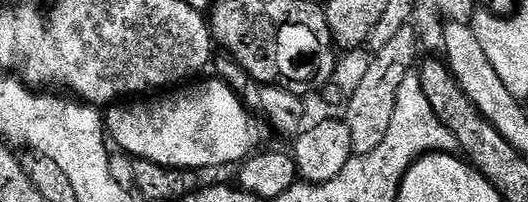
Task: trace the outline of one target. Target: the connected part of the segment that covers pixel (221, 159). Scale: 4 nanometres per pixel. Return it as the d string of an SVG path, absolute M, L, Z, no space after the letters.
M211 78L198 83L131 103L134 104L131 108L125 108L122 102L107 107L104 127L109 139L113 143L115 140L119 144L117 147L131 158L175 170L202 167L222 170L225 164L237 165L246 160L258 148L258 124L250 117L250 108L241 95L222 80Z

